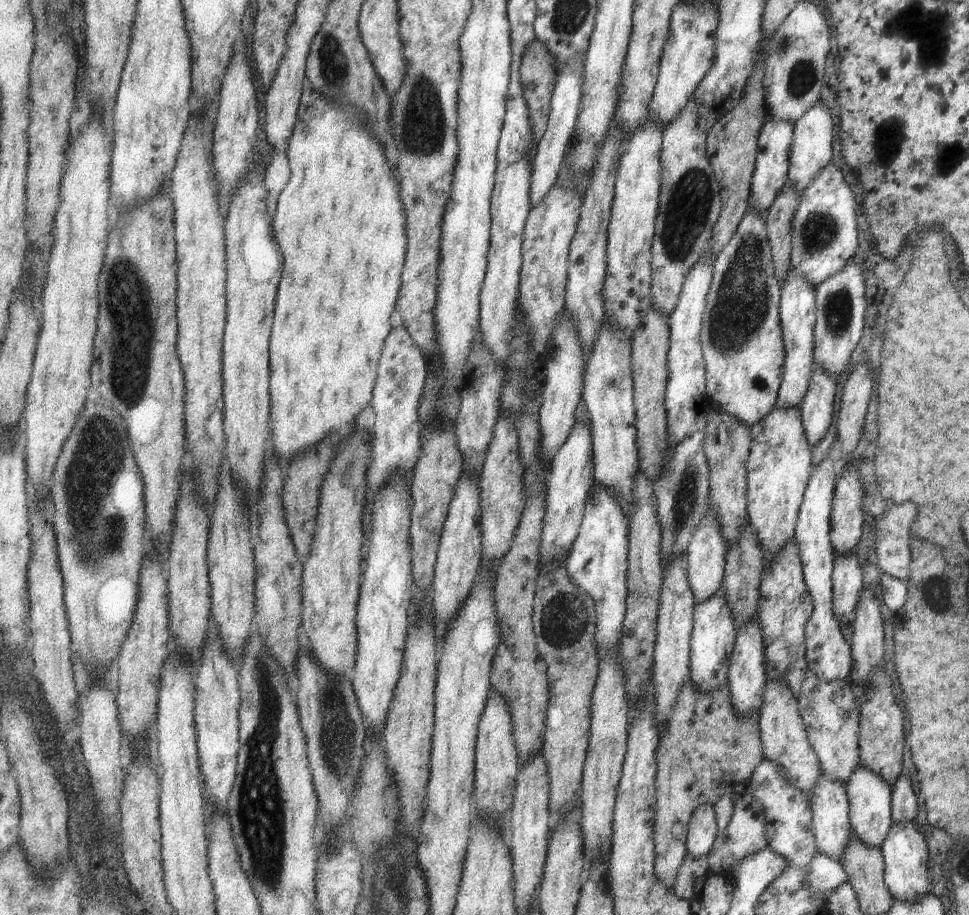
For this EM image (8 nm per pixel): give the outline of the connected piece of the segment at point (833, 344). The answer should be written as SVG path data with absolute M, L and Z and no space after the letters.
M851 258L837 274L815 286L814 291L816 309L812 362L835 380L836 376L846 370L850 354L865 330L864 312L867 303L862 272Z

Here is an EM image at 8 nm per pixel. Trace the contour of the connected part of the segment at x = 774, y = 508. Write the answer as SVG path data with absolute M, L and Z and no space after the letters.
M775 407L764 416L750 431L750 450L746 460L746 520L758 541L762 552L762 562L770 563L792 540L794 535L794 522L797 516L799 505L802 501L802 494L805 490L808 478L813 468L811 466L810 448L806 438L803 436L803 429L800 421L799 411L795 407L782 409Z

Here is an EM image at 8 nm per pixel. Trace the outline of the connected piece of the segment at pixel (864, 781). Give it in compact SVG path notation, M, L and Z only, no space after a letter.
M859 765L851 773L844 789L848 800L848 821L852 834L861 844L876 849L880 848L892 825L890 817L891 788L879 780L875 773L869 772Z

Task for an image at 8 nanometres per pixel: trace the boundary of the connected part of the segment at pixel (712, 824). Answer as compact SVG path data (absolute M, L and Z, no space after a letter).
M702 805L697 808L690 822L690 834L686 844L688 854L692 857L709 854L718 833L712 806Z

